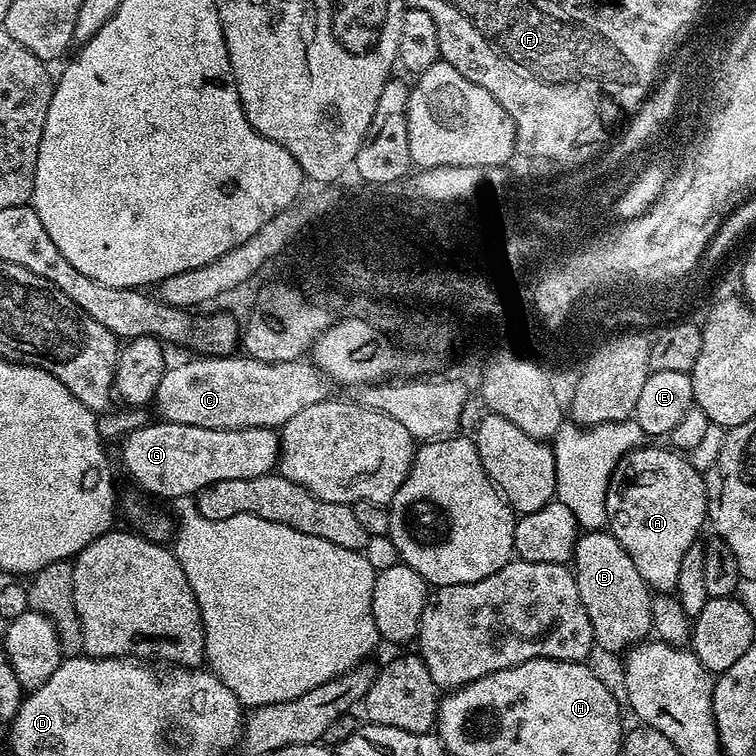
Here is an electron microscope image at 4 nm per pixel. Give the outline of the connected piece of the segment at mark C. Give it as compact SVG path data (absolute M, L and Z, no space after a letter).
M247 354L197 356L194 362L165 367L154 397L154 409L161 421L210 430L239 428L283 428L294 414L329 399L329 381L307 359L290 362L262 362Z

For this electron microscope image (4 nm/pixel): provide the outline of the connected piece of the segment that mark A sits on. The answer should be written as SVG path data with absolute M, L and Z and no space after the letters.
M641 446L627 452L619 462L616 463L616 470L612 473L612 480L608 483L608 497L606 498L606 514L608 515L607 531L612 533L614 539L620 543L622 550L626 550L626 554L630 554L630 562L634 562L634 570L638 570L638 574L642 574L644 581L648 583L649 589L655 590L660 594L668 594L675 589L678 582L678 569L682 566L682 554L686 554L686 550L690 550L690 546L697 543L700 527L705 527L708 519L708 495L706 494L706 486L704 485L704 477L698 471L694 470L691 459L687 455L681 454L671 447L664 448L647 448Z

